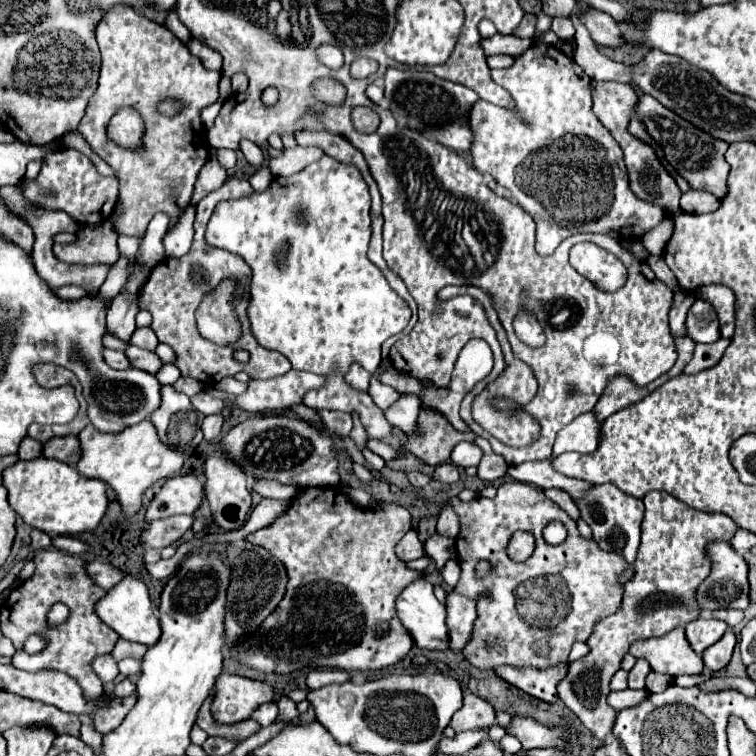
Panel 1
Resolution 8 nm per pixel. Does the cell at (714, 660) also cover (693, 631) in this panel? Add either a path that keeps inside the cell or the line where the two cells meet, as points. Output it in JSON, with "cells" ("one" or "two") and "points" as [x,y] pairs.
{"cells":"two","points":[[702,656],[711,645],[719,641],[728,628]]}

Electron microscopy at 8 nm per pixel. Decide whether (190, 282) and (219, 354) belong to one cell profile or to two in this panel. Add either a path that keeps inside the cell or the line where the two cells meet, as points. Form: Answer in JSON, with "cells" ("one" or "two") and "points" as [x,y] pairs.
{"cells":"one","points":[[192,333],[216,355]]}

